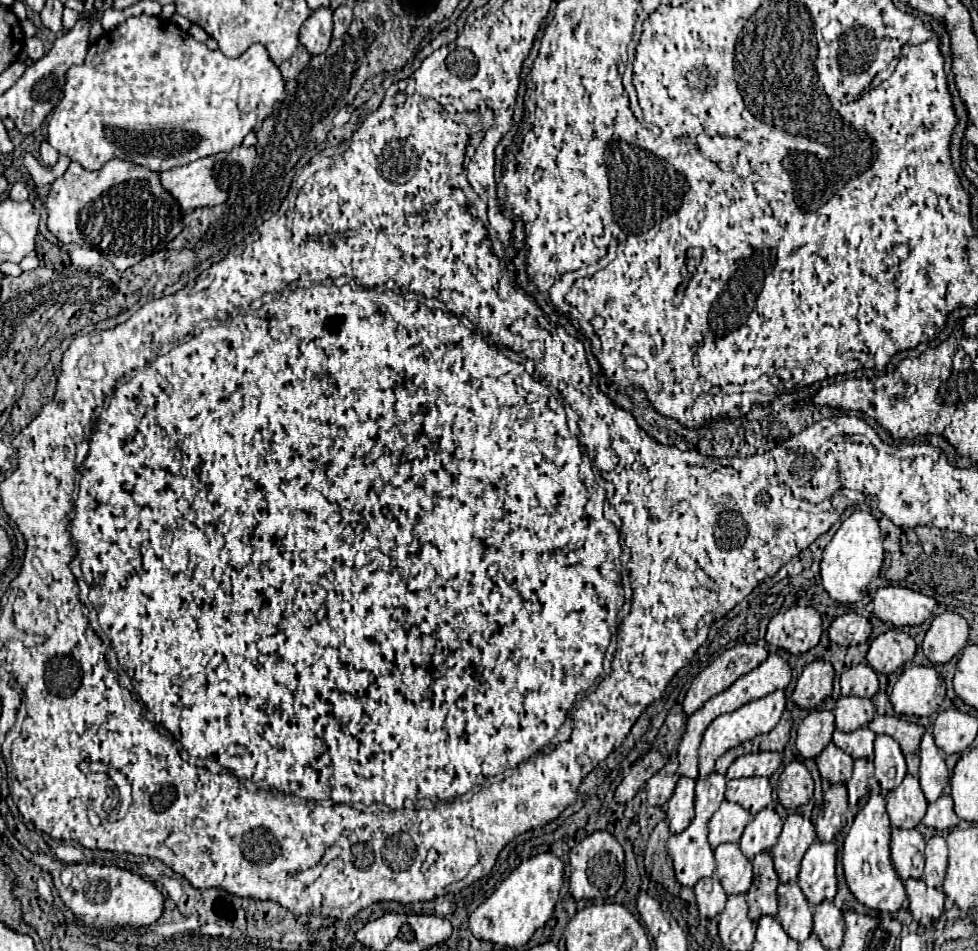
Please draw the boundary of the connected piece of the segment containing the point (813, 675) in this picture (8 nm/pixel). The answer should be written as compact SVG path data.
M814 660L804 668L802 676L798 678L796 688L792 692L792 702L800 708L814 710L824 698L832 694L832 682L834 682L832 664L824 660Z

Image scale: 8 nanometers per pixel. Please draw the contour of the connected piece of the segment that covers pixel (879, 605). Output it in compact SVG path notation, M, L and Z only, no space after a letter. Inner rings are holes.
M886 586L880 588L874 598L874 616L888 626L918 626L928 620L936 610L936 600L908 588Z

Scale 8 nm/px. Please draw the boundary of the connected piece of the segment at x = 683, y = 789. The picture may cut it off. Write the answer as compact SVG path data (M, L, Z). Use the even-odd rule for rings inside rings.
M682 776L676 784L672 798L664 806L666 820L668 820L672 834L682 832L692 822L692 816L694 816L694 786L696 786L696 780Z

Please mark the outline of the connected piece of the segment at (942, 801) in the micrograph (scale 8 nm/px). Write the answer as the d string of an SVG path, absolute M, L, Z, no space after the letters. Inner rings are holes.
M940 796L936 802L928 804L928 812L922 820L928 828L934 828L938 832L956 828L960 824L960 818L954 812L954 804L952 804L952 796Z

